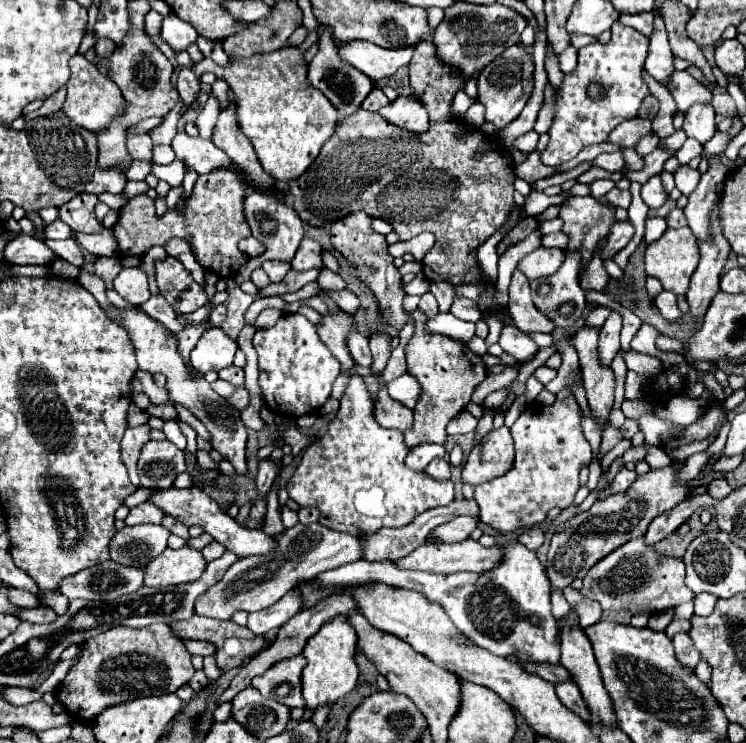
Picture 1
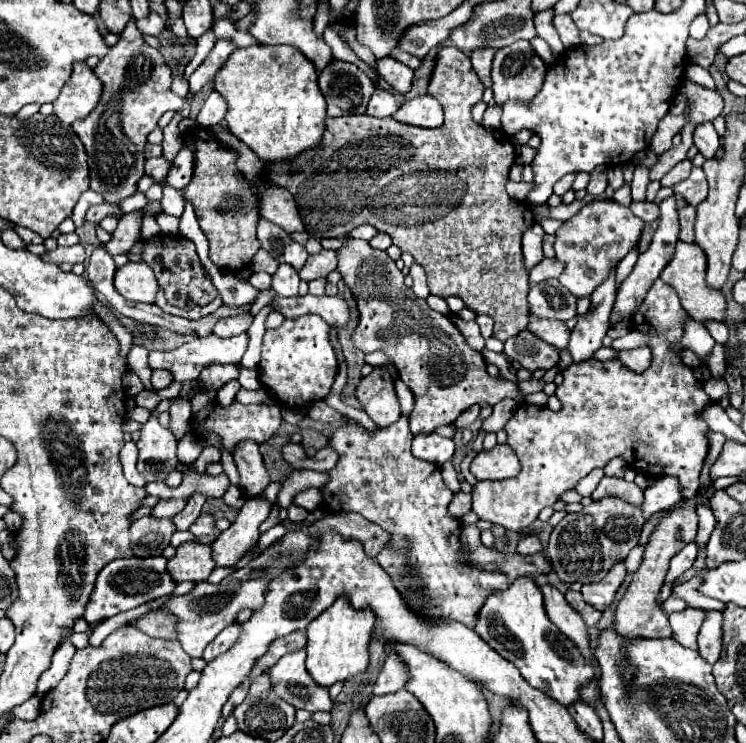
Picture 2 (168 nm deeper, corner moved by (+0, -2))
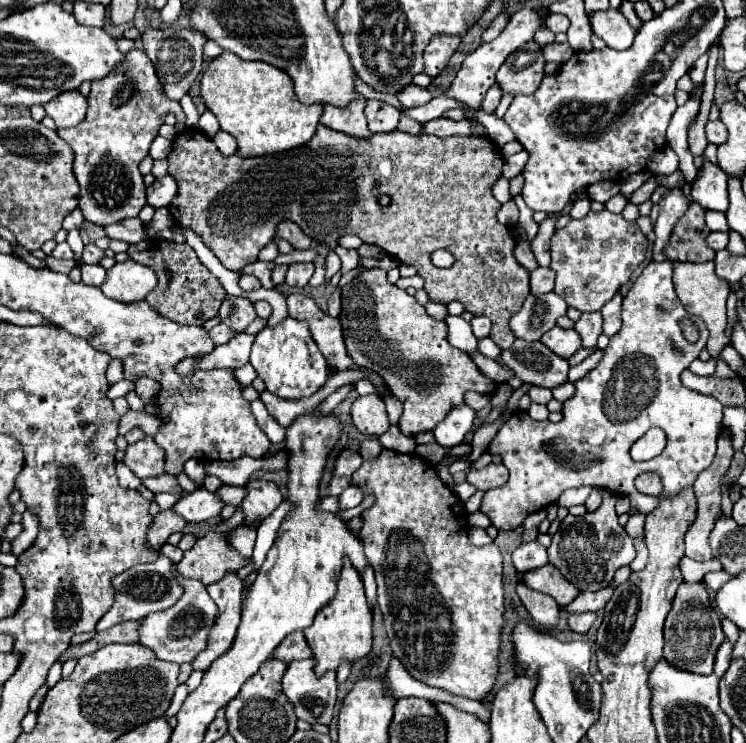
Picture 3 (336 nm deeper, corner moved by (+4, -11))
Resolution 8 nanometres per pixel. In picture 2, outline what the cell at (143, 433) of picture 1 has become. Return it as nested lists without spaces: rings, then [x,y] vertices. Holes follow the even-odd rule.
[[[133,440],[125,442],[119,458],[121,458],[123,474],[129,480],[129,484],[133,484],[133,486],[145,486],[145,478],[141,478],[141,474],[135,468],[135,464],[137,464],[137,446],[135,446]]]

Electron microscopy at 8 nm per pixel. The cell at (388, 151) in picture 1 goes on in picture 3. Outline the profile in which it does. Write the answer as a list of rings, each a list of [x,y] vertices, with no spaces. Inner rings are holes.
[[[319,125],[313,139],[297,149],[291,149],[287,153],[277,153],[277,155],[263,155],[263,157],[241,157],[241,155],[231,155],[231,157],[225,157],[221,155],[221,151],[215,147],[215,143],[203,135],[203,131],[195,129],[195,127],[187,127],[185,131],[181,131],[177,135],[177,139],[173,141],[173,151],[169,153],[167,157],[169,161],[169,175],[175,177],[177,185],[179,185],[179,193],[177,197],[173,199],[173,203],[169,205],[169,211],[171,215],[175,217],[177,223],[181,223],[183,227],[189,227],[193,229],[201,239],[203,243],[215,253],[215,257],[221,261],[223,267],[231,269],[231,271],[241,271],[245,265],[253,263],[259,255],[259,251],[275,237],[275,223],[279,223],[281,219],[293,219],[303,231],[305,235],[309,235],[313,241],[319,241],[319,243],[327,243],[329,247],[333,247],[337,243],[339,237],[343,235],[359,235],[363,243],[375,243],[379,245],[385,253],[393,255],[397,261],[401,263],[407,263],[407,265],[413,265],[419,273],[419,277],[425,281],[425,291],[429,295],[431,301],[435,303],[451,303],[451,301],[459,301],[465,305],[465,309],[473,315],[485,315],[489,317],[493,323],[495,323],[495,333],[491,333],[491,339],[497,343],[499,349],[509,349],[509,345],[513,345],[515,341],[515,335],[513,331],[509,329],[509,319],[521,309],[521,303],[527,299],[529,295],[529,271],[525,271],[517,259],[513,257],[513,249],[517,245],[515,237],[509,233],[509,227],[507,225],[501,225],[497,221],[497,211],[501,207],[501,203],[491,195],[491,185],[501,177],[501,167],[503,167],[503,157],[501,157],[501,151],[497,149],[497,145],[489,139],[489,137],[461,137],[461,135],[451,135],[451,137],[435,137],[435,135],[411,135],[411,133],[405,133],[405,131],[389,131],[389,133],[373,133],[369,135],[367,139],[357,139],[353,135],[347,135],[347,133],[341,133],[341,131],[333,131],[325,125]],[[435,249],[447,249],[453,257],[455,257],[455,263],[447,269],[439,269],[431,263],[431,253]]]

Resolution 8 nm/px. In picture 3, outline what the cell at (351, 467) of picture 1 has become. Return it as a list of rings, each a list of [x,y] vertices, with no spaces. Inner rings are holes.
[[[383,449],[379,457],[363,461],[351,475],[351,485],[359,487],[365,497],[375,497],[375,503],[361,513],[363,547],[375,571],[379,609],[385,619],[393,655],[415,679],[459,697],[483,701],[495,681],[503,623],[503,559],[499,549],[495,545],[475,547],[469,543],[463,503],[443,485],[435,465],[417,455]]]

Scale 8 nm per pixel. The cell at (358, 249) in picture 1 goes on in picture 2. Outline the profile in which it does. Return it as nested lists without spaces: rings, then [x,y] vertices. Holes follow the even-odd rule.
[[[347,238],[347,244],[339,250],[337,270],[359,308],[353,344],[363,354],[375,350],[385,352],[415,396],[415,408],[409,414],[409,428],[415,436],[431,434],[437,426],[453,424],[457,416],[473,404],[487,402],[493,406],[503,398],[523,400],[515,382],[489,376],[481,352],[467,346],[451,318],[431,310],[425,300],[417,298],[413,290],[405,286],[401,270],[397,270],[387,252],[371,248],[365,240]]]

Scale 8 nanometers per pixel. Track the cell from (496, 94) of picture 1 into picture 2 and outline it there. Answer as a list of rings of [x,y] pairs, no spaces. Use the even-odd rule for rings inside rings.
[[[517,40],[513,46],[505,46],[497,50],[493,60],[493,92],[499,106],[503,106],[507,100],[521,100],[529,102],[543,86],[547,66],[537,56],[537,52],[531,48],[529,40]]]

